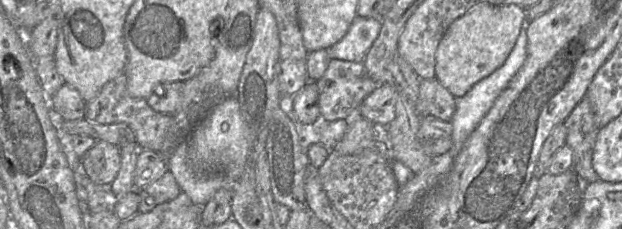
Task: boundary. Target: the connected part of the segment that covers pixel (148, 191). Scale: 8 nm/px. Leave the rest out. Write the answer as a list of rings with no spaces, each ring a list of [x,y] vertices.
[[[169,170],[151,184],[136,190],[140,196],[139,213],[150,212],[156,206],[175,199],[181,192],[179,185]]]

